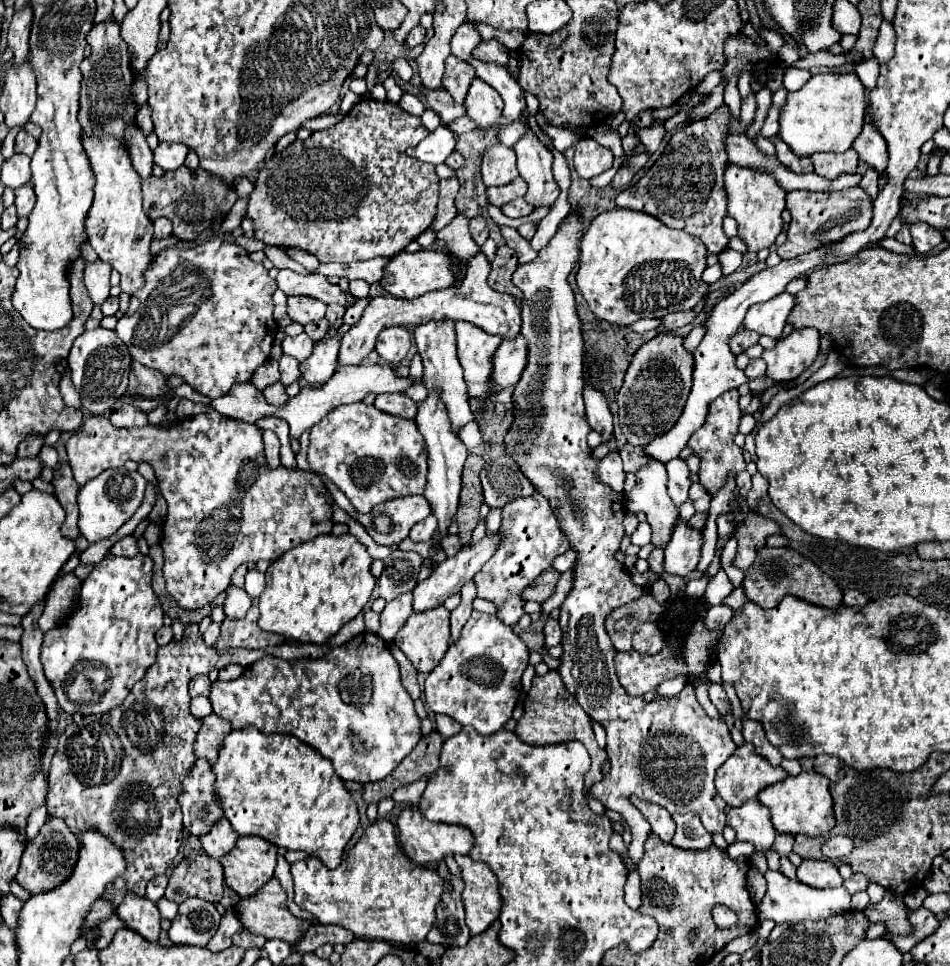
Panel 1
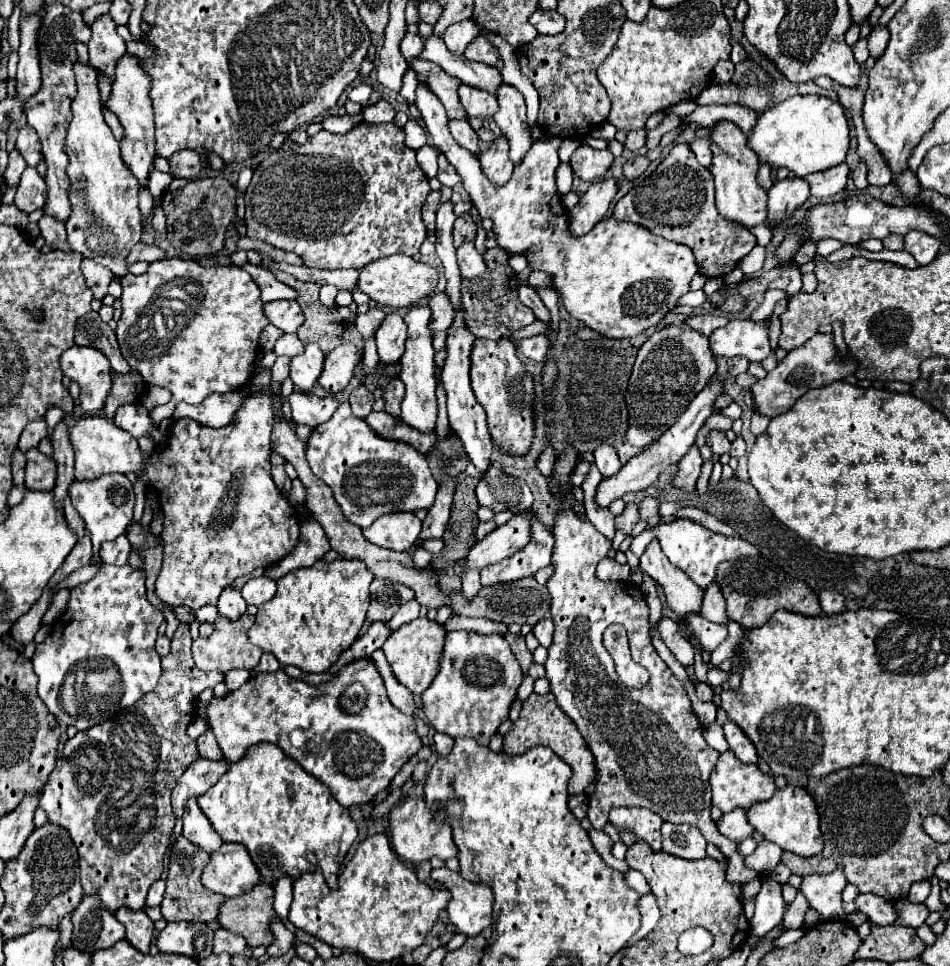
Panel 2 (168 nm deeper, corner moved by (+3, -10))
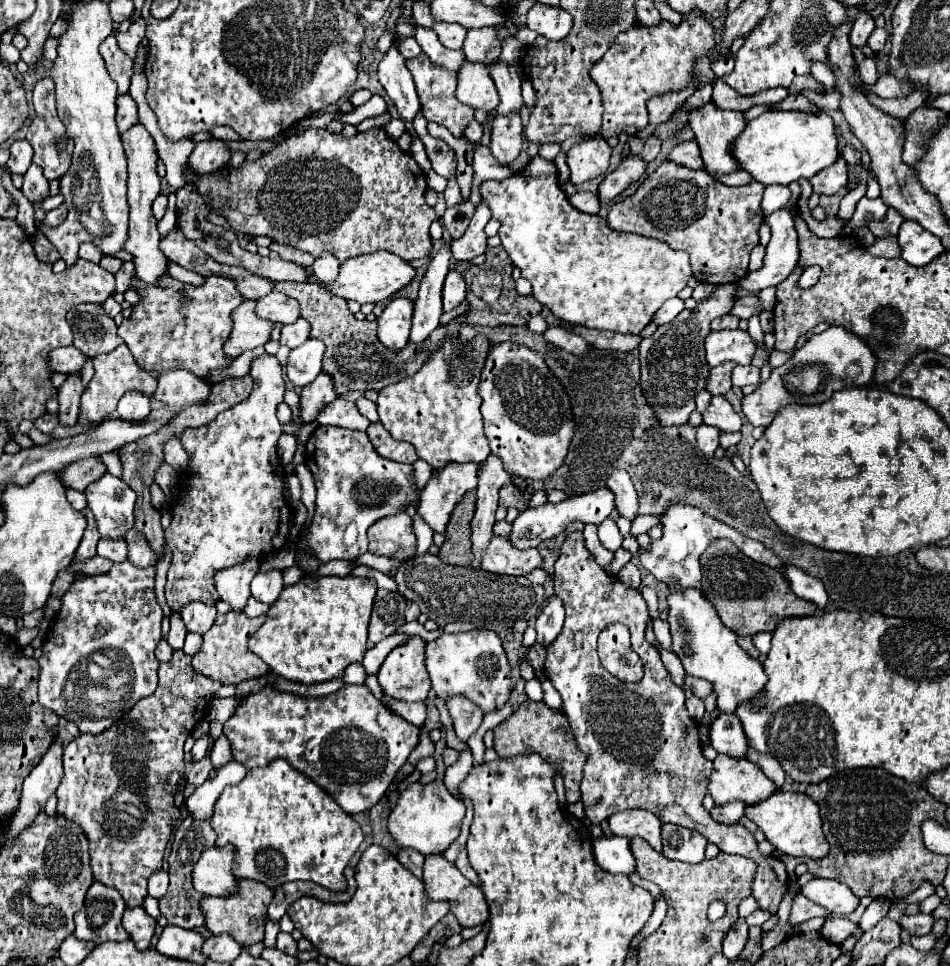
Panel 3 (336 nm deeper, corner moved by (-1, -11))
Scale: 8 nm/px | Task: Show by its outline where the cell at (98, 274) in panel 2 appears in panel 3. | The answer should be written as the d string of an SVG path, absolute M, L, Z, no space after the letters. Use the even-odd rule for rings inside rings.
M82 244L82 246L80 246L78 256L80 256L80 258L84 258L84 260L88 260L88 262L94 262L94 264L98 264L98 262L100 262L100 258L102 258L100 250L98 250L94 244Z

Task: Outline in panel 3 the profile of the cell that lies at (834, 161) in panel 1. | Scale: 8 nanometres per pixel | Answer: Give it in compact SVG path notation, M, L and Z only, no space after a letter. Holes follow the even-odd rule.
M840 158L834 166L824 168L822 172L818 172L816 176L810 178L810 184L812 184L814 192L818 192L818 194L824 194L824 196L836 194L840 188L844 188L848 184L846 160Z

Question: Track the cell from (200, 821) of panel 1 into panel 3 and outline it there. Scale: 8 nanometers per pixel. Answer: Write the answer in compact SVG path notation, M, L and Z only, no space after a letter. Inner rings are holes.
M220 736L220 740L216 740L212 752L210 752L210 760L214 768L222 768L224 764L228 764L232 760L232 752L230 752L230 742L226 740L226 736Z

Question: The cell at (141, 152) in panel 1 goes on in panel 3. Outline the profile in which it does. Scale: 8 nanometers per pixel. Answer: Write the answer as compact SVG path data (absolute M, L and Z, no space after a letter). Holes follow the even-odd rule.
M130 94L118 96L118 114L116 114L116 124L120 134L130 128L134 124L134 120L138 120L138 112L136 112L136 102L130 98Z

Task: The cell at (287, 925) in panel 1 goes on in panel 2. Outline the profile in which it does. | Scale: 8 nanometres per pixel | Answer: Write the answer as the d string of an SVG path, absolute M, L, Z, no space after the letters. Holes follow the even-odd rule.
M266 883L254 885L240 897L226 899L218 909L220 927L238 933L246 939L248 947L272 943L270 919L274 917L274 889Z

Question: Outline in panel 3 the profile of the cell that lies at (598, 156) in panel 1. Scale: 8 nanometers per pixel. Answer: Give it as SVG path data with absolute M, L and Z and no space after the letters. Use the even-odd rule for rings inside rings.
M594 138L582 142L568 150L568 166L570 166L570 182L584 184L598 176L604 176L610 166L612 148L604 138Z

